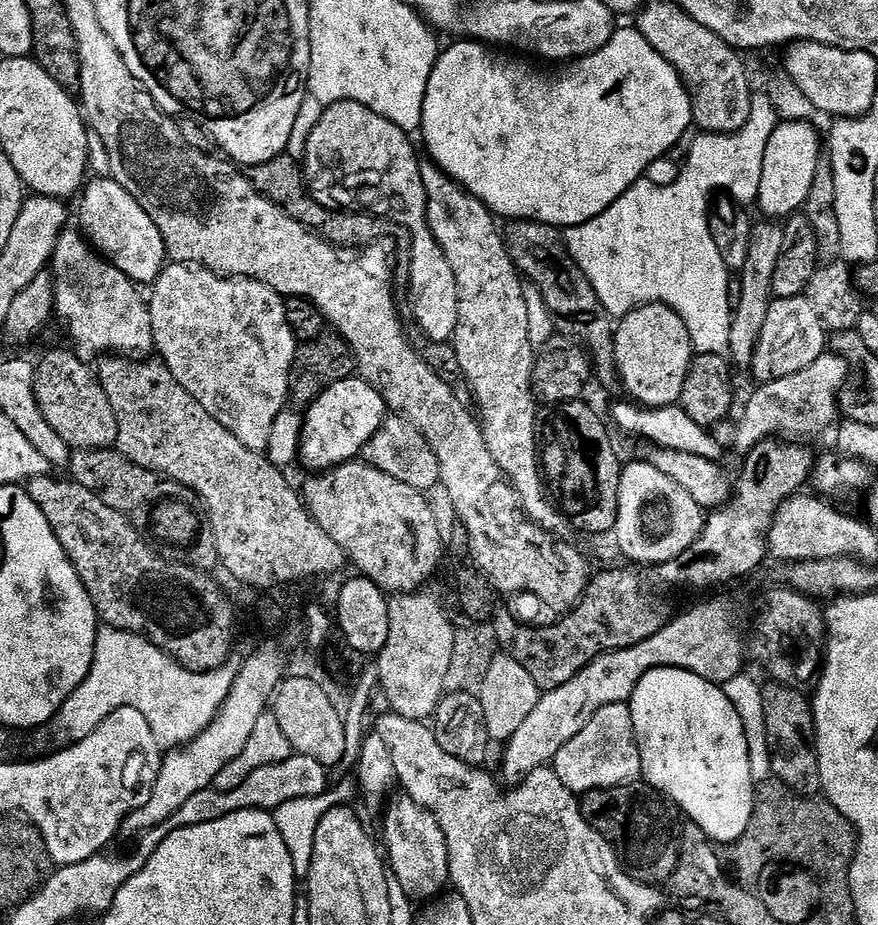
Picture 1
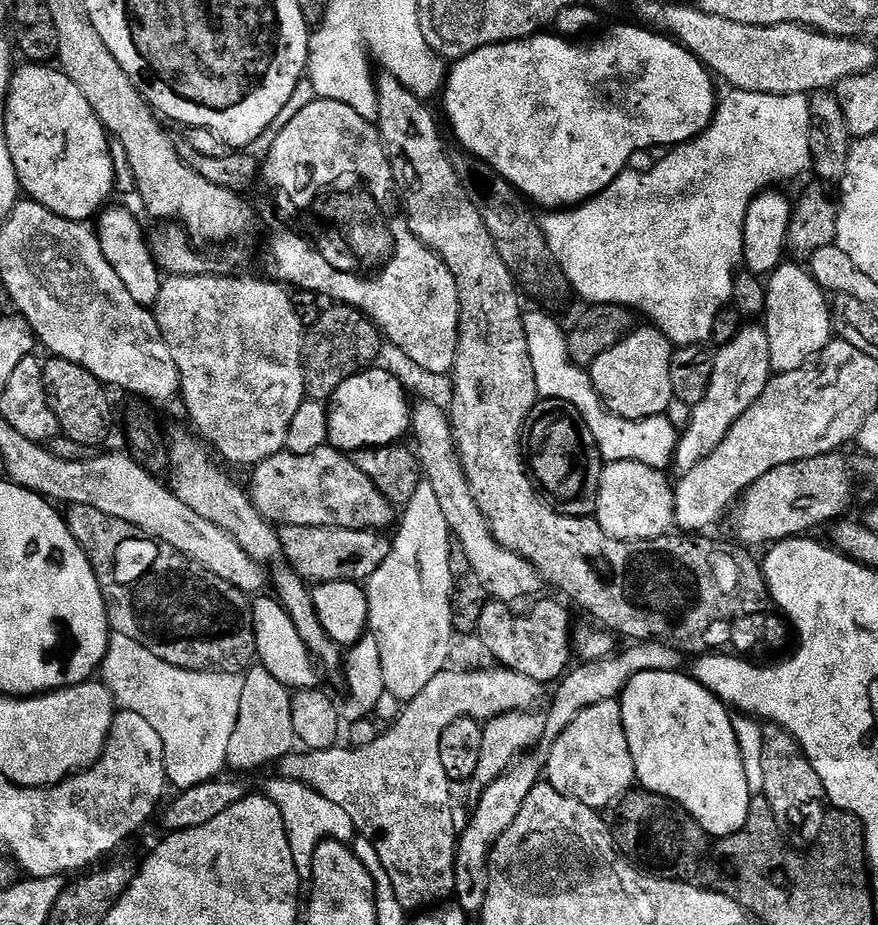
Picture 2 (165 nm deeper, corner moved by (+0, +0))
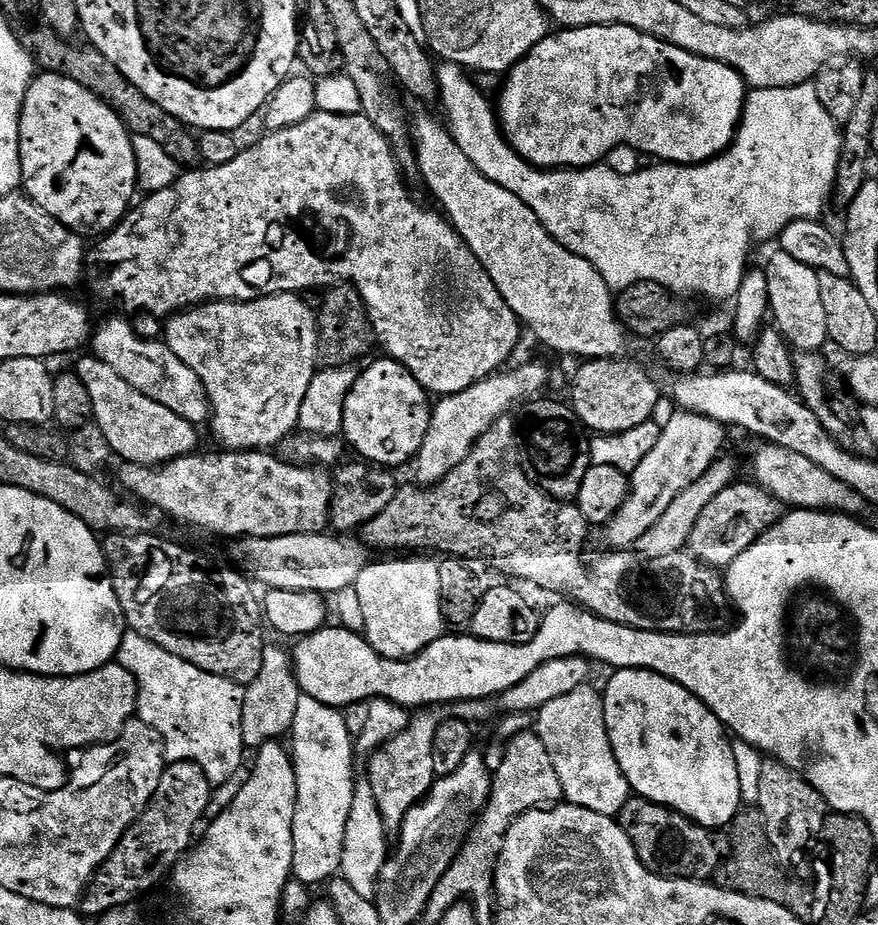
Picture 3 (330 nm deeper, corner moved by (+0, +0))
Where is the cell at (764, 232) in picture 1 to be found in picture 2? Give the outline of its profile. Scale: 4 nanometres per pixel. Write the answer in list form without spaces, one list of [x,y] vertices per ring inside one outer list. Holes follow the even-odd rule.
[[[748,322],[745,328],[740,328],[733,334],[732,340],[728,340],[720,348],[720,353],[715,353],[712,361],[712,377],[710,378],[710,386],[706,390],[706,398],[702,398],[702,402],[691,405],[690,412],[692,417],[688,420],[688,429],[679,433],[676,441],[676,454],[674,457],[674,468],[677,473],[683,474],[694,470],[694,466],[698,466],[698,462],[702,462],[720,443],[728,436],[730,426],[734,426],[734,422],[738,422],[738,418],[742,418],[742,414],[746,414],[746,410],[750,410],[750,406],[754,406],[754,402],[758,402],[758,398],[762,394],[762,390],[766,390],[769,380],[772,379],[774,373],[772,371],[772,363],[770,362],[770,342],[763,323]]]

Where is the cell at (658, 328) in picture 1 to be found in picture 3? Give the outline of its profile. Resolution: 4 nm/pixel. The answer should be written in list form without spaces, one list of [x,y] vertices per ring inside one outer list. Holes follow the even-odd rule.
[[[628,358],[589,359],[580,365],[572,380],[570,407],[575,419],[585,429],[588,427],[592,434],[618,436],[621,432],[649,423],[655,417],[652,415],[656,412],[660,392],[655,382],[638,365],[631,364]]]

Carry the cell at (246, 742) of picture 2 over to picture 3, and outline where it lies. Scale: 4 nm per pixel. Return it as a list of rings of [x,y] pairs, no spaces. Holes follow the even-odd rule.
[[[265,647],[262,654],[262,670],[258,670],[258,678],[254,678],[254,682],[250,682],[244,688],[242,738],[245,749],[258,750],[263,744],[271,744],[287,737],[292,731],[300,695],[302,693],[296,681],[296,672],[292,669],[289,649]]]

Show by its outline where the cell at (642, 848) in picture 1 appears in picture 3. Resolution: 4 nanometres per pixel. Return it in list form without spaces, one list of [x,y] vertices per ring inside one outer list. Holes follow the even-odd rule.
[[[629,798],[622,806],[618,819],[641,862],[654,874],[667,876],[669,880],[711,881],[730,851],[729,837],[723,831],[704,828],[701,824],[695,824],[693,820],[683,816],[681,812],[667,808],[665,804],[655,804],[652,800]]]

